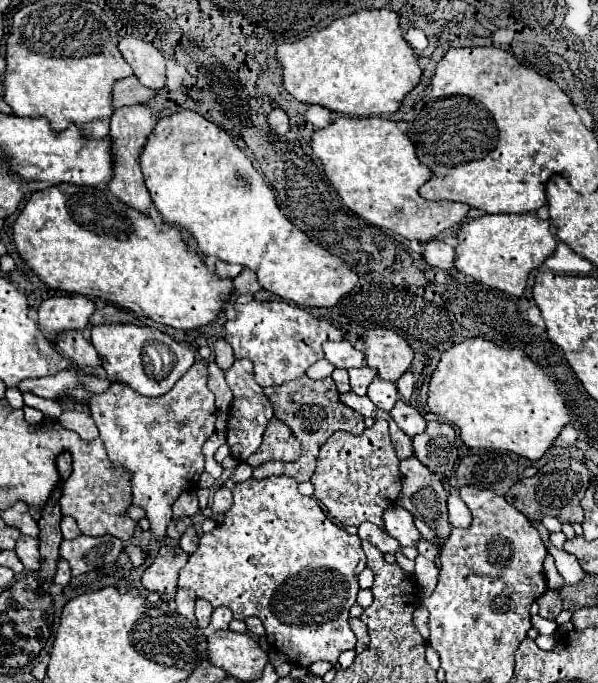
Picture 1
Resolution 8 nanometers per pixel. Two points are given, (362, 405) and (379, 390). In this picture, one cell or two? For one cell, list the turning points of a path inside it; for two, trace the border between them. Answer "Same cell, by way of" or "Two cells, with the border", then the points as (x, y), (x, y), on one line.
Two cells, with the border (367, 396), (372, 400), (372, 403), (374, 403), (376, 407), (379, 407), (380, 409), (390, 412)

